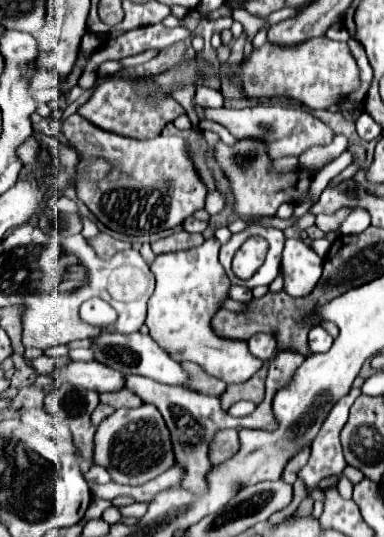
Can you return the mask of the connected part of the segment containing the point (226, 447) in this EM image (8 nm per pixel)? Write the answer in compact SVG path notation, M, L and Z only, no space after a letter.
M220 431L220 437L216 437L216 443L212 443L212 465L222 465L236 451L240 451L238 441L238 431Z

